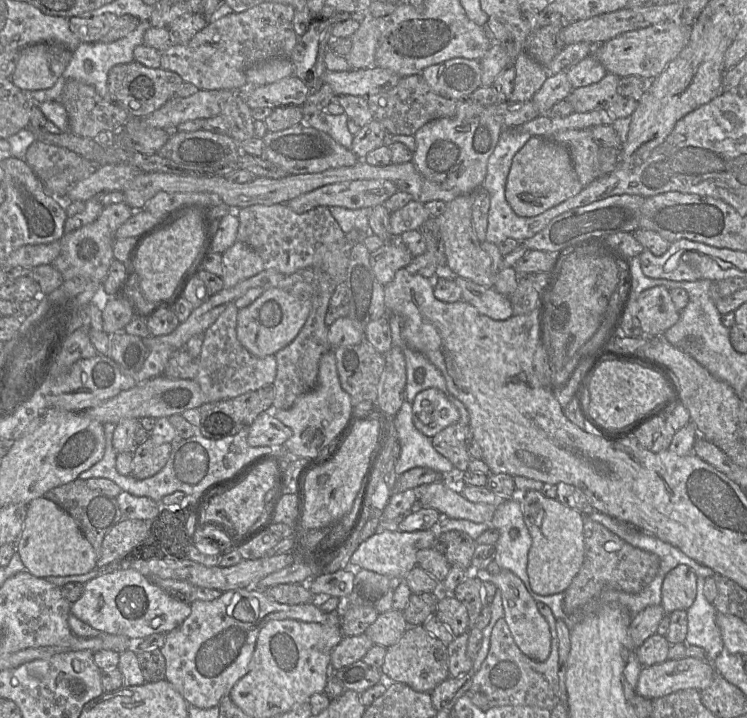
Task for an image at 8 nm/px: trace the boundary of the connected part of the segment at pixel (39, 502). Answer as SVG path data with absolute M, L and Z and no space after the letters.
M39 497L27 505L20 539L16 551L28 572L39 578L81 575L94 570L96 554L76 521L54 502Z

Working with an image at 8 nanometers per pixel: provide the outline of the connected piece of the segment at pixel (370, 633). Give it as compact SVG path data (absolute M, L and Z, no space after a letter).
M392 609L379 614L365 631L365 634L375 645L388 648L396 644L409 627L403 612Z

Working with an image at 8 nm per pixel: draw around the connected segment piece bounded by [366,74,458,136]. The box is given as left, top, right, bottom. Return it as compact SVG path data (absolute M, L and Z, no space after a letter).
M421 74L402 77L390 90L369 95L366 99L373 119L382 125L389 136L414 136L419 128L430 121L454 116L458 106L458 101L435 93Z

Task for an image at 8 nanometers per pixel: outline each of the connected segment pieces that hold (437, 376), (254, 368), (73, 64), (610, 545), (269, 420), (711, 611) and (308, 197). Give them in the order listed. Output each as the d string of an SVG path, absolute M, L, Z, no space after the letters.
M387 315L392 336L392 345L399 347L406 364L405 400L412 403L416 395L426 389L436 388L455 406L459 412L459 423L469 425L469 413L464 404L451 395L440 370L422 353L410 348L402 339L401 320L397 316Z
M230 303L216 321L204 332L199 371L195 378L208 402L232 399L264 386L272 385L277 369L274 355L263 358L252 355L238 340L236 326L239 309Z
M140 22L137 28L126 35L125 37L113 41L111 43L82 43L72 51L72 57L63 71L57 82L46 90L36 90L28 93L32 100L37 103L48 101L60 101L63 87L67 80L78 80L82 83L91 85L95 88L97 93L105 100L110 101L110 94L107 86L107 79L109 70L118 64L127 64L134 61L133 51L134 49L143 44L143 36L147 28L148 22Z
M588 515L583 517L583 536L583 563L564 591L563 609L567 617L563 620L569 629L599 609L601 604L597 600L605 590L639 593L651 583L660 567L660 558L656 554L630 545Z
M271 412L257 416L248 432L248 444L252 447L268 446L283 449L283 444L292 436L292 430L276 419Z
M697 577L695 601L686 610L688 630L685 644L703 648L709 661L713 662L724 648L720 629L716 623L717 610L704 596L705 579Z
M354 180L325 185L285 204L298 214L318 206L372 209L377 205L383 205L397 191L396 185L389 180Z

